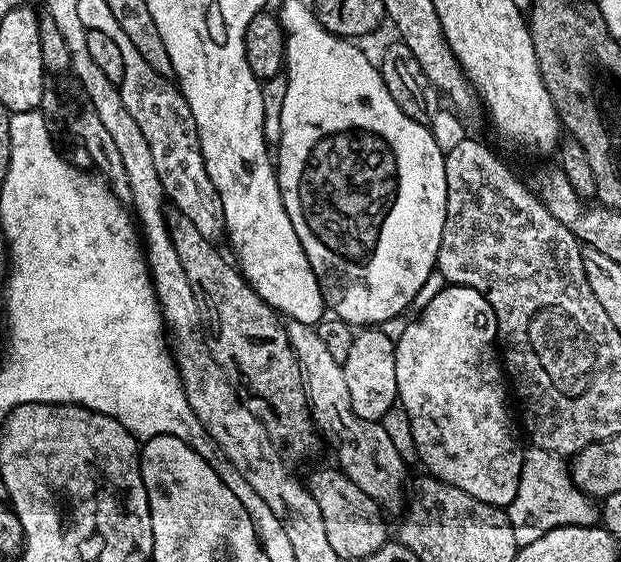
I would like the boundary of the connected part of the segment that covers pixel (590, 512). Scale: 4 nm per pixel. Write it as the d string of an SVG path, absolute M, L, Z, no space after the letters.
M538 448L526 451L521 480L517 484L517 496L513 496L506 511L513 528L513 536L519 546L533 544L537 536L545 536L545 532L553 528L593 526L597 522L596 503L576 488L568 463L560 455Z

